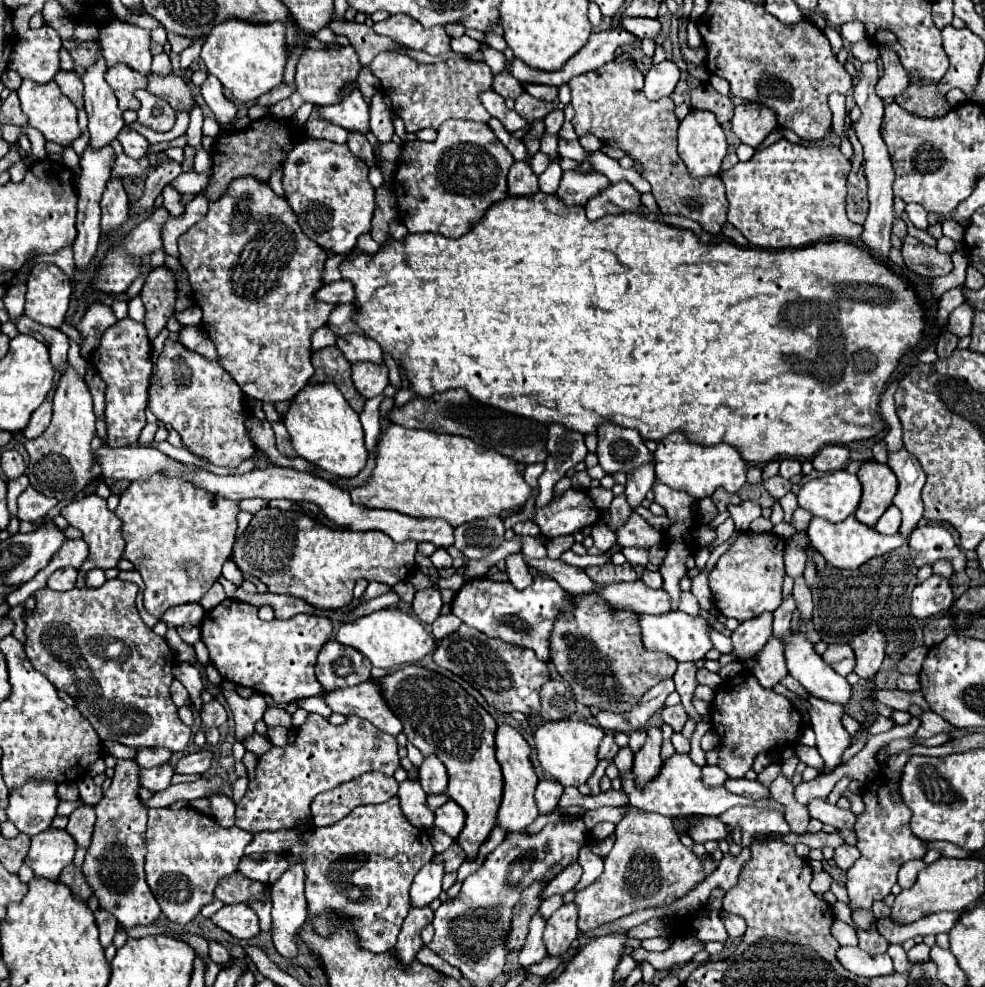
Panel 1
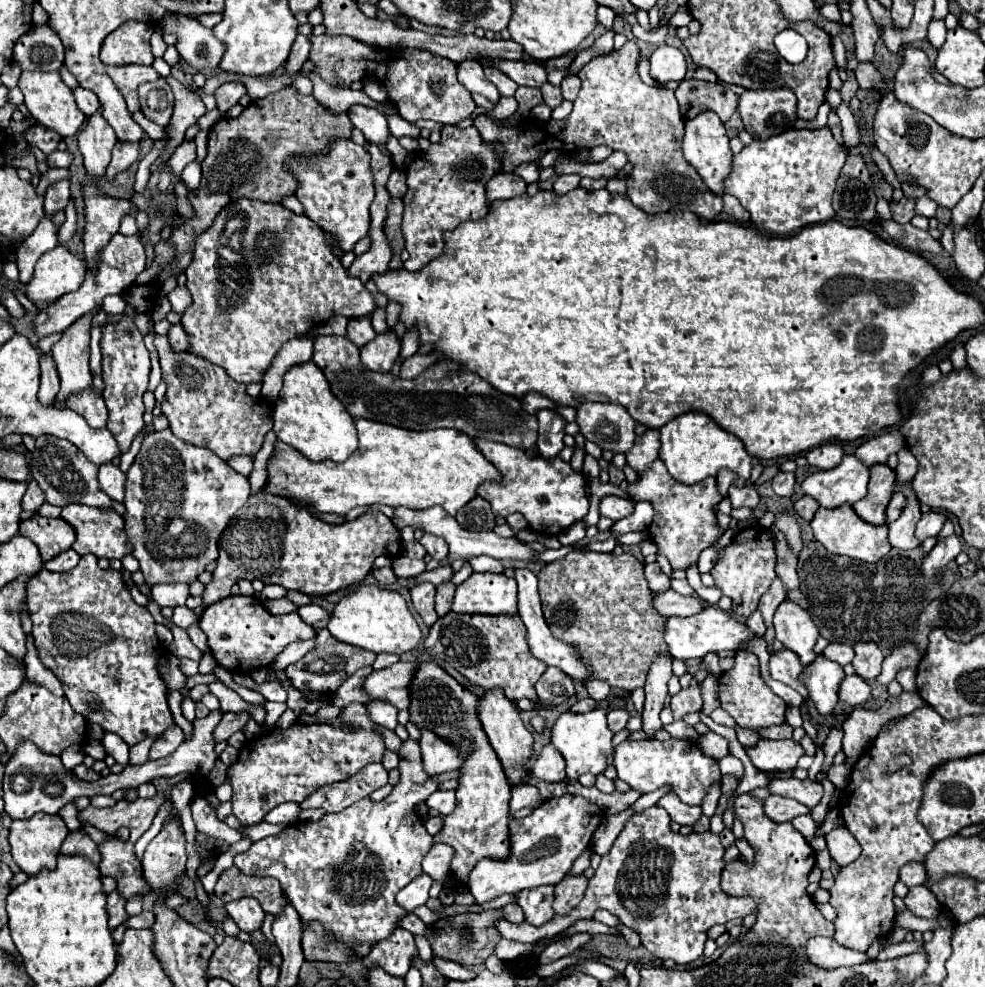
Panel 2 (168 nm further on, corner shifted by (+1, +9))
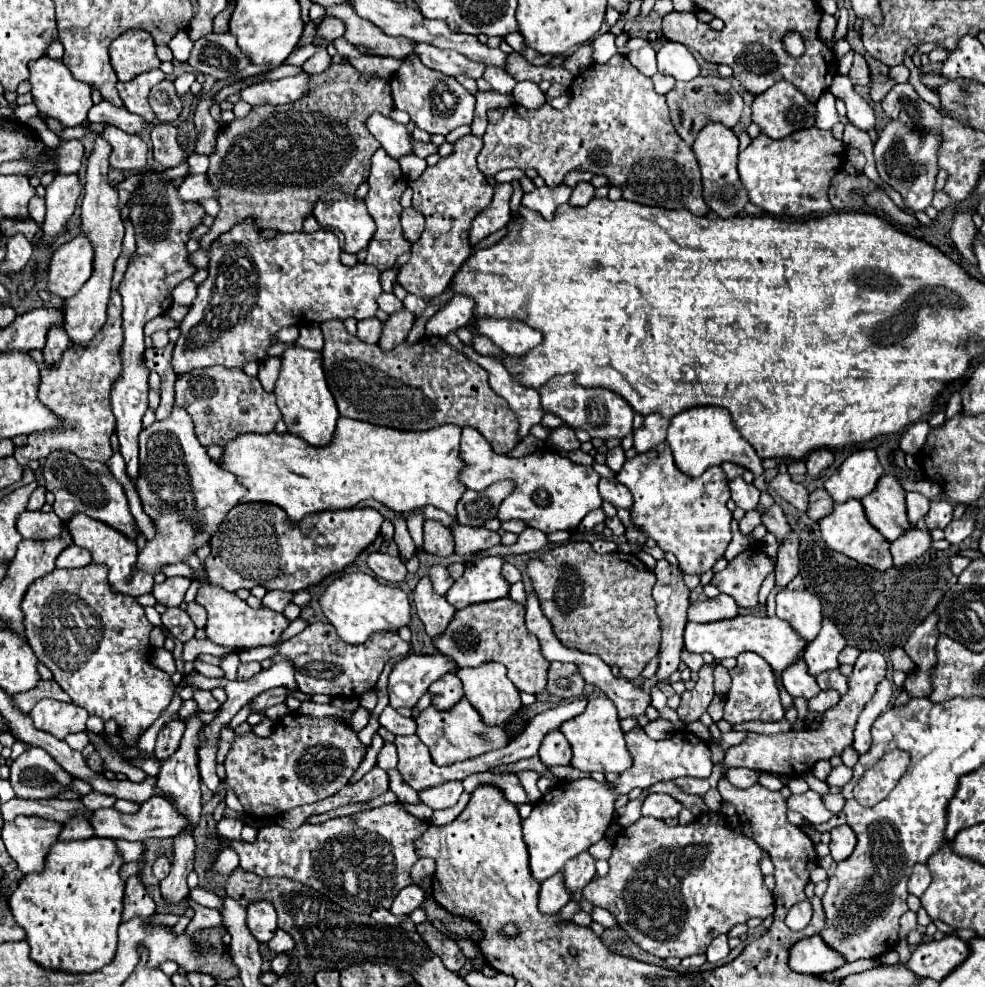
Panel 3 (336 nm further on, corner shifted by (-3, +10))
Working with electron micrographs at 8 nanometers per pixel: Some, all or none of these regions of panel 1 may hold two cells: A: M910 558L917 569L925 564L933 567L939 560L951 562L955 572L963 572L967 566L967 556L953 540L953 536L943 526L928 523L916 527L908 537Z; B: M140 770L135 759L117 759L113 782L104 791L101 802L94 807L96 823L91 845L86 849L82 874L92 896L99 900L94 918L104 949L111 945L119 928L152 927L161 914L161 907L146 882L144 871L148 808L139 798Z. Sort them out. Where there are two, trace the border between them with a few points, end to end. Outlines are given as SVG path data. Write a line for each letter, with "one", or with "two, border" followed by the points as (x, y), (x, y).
A: one
B: two, border (99, 909), (109, 912), (119, 927)

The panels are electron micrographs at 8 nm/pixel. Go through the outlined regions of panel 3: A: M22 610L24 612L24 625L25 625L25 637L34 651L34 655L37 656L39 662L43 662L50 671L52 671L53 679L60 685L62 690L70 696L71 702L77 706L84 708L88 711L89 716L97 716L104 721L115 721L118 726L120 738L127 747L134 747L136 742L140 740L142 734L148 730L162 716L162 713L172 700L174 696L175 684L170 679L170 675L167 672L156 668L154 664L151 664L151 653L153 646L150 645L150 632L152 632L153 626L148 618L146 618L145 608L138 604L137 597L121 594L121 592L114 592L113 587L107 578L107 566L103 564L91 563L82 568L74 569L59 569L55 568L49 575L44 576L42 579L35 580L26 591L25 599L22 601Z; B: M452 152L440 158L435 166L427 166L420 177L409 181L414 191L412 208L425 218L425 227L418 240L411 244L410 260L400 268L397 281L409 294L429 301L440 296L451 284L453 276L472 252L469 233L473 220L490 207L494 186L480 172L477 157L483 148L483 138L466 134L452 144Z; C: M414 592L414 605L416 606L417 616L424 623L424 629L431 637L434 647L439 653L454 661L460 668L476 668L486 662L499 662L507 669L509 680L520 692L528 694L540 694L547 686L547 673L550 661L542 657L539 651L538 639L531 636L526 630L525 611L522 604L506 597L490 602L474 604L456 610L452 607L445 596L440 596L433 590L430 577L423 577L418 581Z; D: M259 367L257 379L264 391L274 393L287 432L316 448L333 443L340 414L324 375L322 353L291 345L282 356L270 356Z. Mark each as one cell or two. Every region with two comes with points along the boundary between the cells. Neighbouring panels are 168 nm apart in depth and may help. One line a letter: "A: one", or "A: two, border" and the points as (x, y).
A: one
B: one
C: two, border (457, 610), (446, 627), (440, 633), (431, 637)
D: two, border (281, 356), (279, 374), (275, 381), (273, 392)

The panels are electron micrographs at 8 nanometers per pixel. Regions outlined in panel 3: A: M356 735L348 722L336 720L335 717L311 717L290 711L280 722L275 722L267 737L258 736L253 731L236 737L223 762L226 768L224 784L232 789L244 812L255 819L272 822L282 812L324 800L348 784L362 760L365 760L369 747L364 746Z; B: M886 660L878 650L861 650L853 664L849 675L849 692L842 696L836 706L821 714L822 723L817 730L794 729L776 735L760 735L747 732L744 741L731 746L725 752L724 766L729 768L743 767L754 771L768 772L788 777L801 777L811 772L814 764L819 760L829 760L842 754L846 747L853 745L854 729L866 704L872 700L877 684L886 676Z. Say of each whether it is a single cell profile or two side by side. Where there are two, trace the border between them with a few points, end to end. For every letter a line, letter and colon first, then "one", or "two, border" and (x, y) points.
A: one
B: one

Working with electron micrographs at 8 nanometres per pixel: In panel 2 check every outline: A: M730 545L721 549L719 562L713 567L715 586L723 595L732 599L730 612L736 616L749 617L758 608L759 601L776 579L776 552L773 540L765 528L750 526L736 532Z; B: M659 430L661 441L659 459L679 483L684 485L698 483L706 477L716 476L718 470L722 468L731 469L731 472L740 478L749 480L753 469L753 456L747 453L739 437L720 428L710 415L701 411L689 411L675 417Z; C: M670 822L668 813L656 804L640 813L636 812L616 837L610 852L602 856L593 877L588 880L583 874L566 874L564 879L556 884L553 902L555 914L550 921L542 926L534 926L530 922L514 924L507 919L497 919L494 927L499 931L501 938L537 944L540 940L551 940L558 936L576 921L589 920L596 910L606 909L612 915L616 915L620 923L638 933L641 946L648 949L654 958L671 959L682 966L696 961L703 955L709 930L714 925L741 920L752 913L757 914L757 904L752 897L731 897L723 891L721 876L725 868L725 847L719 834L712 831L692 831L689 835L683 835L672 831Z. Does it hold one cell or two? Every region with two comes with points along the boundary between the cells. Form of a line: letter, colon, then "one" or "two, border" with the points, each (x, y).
A: one
B: one
C: two, border (589, 880), (581, 899), (564, 914), (555, 914)

